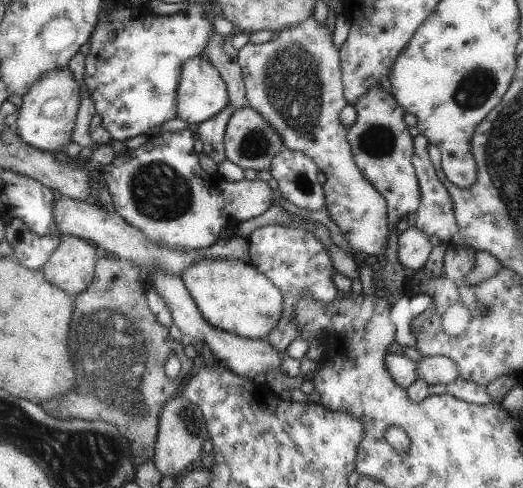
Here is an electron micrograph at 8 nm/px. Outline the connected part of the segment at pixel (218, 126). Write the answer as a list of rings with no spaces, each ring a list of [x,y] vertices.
[[[228,102],[218,114],[208,117],[194,127],[203,145],[201,152],[208,156],[212,162],[215,162],[216,165],[226,159],[223,151],[223,134],[231,116],[230,111],[232,111],[232,108],[230,108]]]

